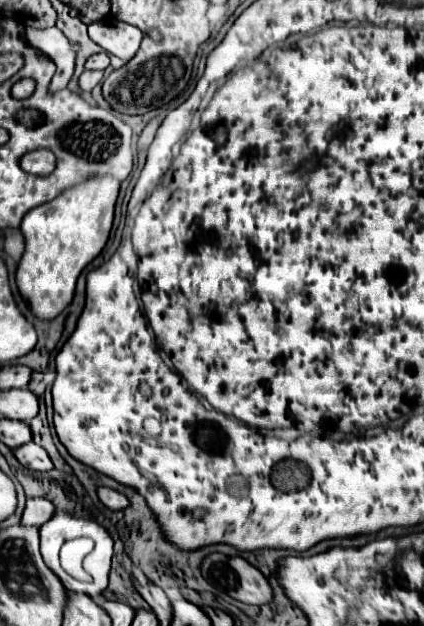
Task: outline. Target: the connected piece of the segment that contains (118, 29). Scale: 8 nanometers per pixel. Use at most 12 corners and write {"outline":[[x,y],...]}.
{"outline":[[99,20],[88,35],[105,52],[129,60],[139,50],[139,30]]}

